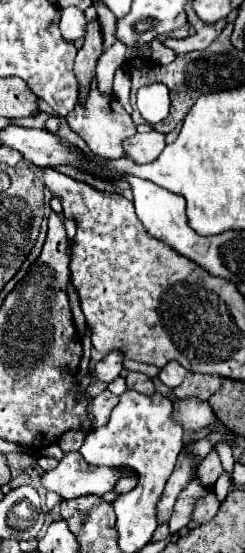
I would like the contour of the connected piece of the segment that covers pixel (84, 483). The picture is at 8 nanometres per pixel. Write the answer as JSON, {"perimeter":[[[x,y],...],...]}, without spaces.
{"perimeter":[[[78,451],[64,453],[58,467],[46,471],[42,485],[64,499],[74,499],[86,493],[104,495],[114,489],[116,481],[130,475],[130,467],[96,467],[88,465]]]}

